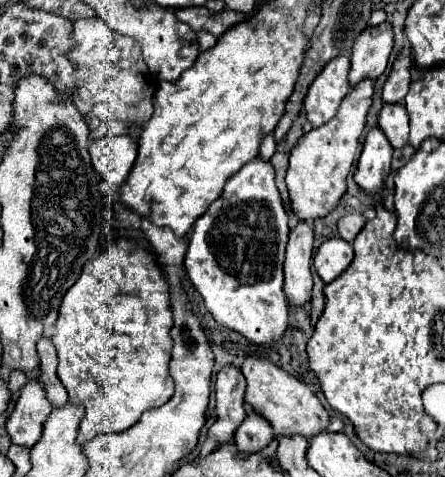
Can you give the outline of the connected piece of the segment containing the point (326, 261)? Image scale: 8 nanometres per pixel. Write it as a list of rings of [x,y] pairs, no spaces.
[[[333,237],[325,241],[313,257],[315,271],[325,283],[331,283],[333,279],[337,279],[349,267],[351,261],[353,261],[353,249],[341,237]]]

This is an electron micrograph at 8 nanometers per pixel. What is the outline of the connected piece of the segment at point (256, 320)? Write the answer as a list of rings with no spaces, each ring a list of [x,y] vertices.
[[[255,157],[241,171],[237,171],[225,183],[225,189],[217,201],[207,209],[203,217],[193,225],[189,237],[189,247],[185,255],[187,277],[193,287],[203,297],[207,311],[213,319],[243,335],[253,345],[273,345],[277,343],[287,329],[287,297],[283,293],[283,259],[289,237],[289,215],[283,207],[279,189],[275,185],[275,169],[269,161]]]

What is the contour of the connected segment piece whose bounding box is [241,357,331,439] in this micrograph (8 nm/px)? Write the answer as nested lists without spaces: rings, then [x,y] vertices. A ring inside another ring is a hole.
[[[247,357],[243,361],[241,371],[247,379],[245,401],[271,423],[275,435],[285,435],[285,437],[301,435],[305,439],[311,439],[311,437],[327,431],[331,417],[325,411],[325,407],[321,405],[321,401],[313,395],[313,391],[305,383],[291,377],[277,365],[265,361],[265,359],[255,359],[255,357]]]

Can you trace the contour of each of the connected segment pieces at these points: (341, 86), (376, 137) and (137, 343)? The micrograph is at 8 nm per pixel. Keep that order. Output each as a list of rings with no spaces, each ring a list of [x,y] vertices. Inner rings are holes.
[[[333,57],[329,65],[315,77],[309,93],[303,101],[307,121],[313,127],[321,127],[337,113],[341,101],[351,91],[349,87],[349,59],[347,57]]]
[[[373,127],[363,143],[355,183],[359,189],[375,195],[383,191],[383,181],[391,169],[391,145],[379,127]]]
[[[119,238],[113,241],[101,255],[97,255],[95,259],[90,260],[85,265],[81,277],[65,293],[65,297],[61,301],[59,319],[55,323],[55,333],[51,337],[51,341],[53,341],[53,345],[57,347],[57,353],[59,353],[57,375],[59,375],[61,383],[65,385],[65,389],[69,393],[69,403],[75,405],[75,407],[83,407],[85,409],[85,417],[79,423],[77,443],[87,443],[87,441],[91,441],[93,437],[97,437],[101,433],[121,433],[121,431],[127,431],[129,427],[133,427],[141,419],[141,415],[147,409],[161,407],[161,405],[165,405],[171,399],[171,395],[173,395],[173,379],[169,375],[169,361],[171,361],[171,347],[173,347],[173,339],[169,335],[171,327],[173,327],[173,313],[171,313],[171,293],[169,293],[167,281],[163,279],[161,271],[157,269],[155,261],[151,259],[151,255],[141,245],[137,245],[133,241],[127,241],[126,238]]]

